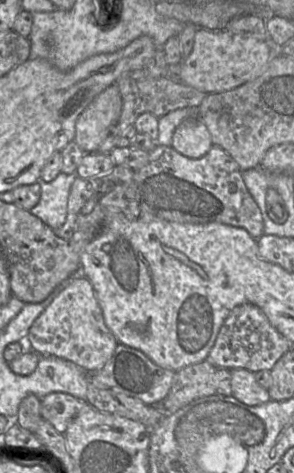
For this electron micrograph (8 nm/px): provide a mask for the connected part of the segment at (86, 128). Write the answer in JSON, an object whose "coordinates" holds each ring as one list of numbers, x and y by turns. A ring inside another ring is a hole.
{"coordinates":[[116,83,98,94,80,114,73,141,85,152,96,152,117,123,122,97]]}

